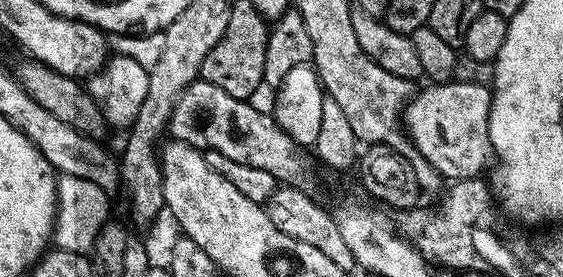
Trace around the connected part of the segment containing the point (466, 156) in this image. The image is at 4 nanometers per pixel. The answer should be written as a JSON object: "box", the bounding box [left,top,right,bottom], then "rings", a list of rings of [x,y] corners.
{"box":[402,83,494,180],"rings":[[[432,83],[409,99],[402,126],[418,153],[422,153],[445,180],[474,179],[483,176],[494,159],[488,128],[491,112],[492,93],[485,84]]]}

